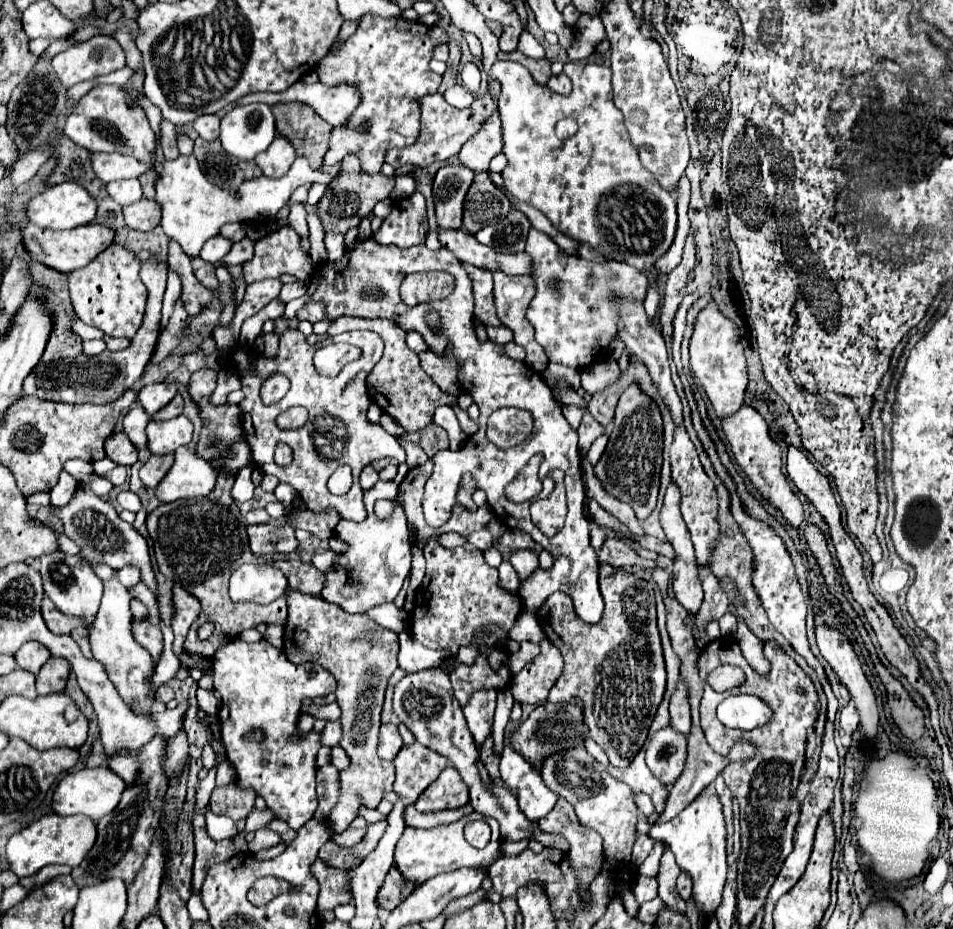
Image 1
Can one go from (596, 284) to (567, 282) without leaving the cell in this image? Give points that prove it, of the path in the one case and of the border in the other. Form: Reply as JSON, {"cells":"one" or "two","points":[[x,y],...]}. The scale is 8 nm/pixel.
{"cells":"one","points":[[582,289]]}

